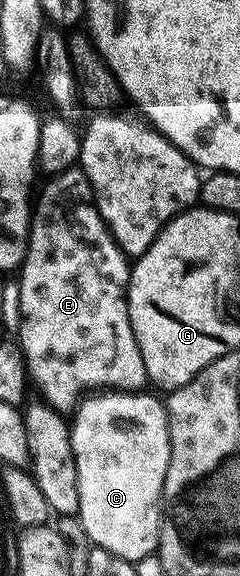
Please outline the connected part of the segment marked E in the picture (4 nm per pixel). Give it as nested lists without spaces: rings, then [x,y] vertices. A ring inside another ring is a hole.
[[[74,166],[50,175],[46,180],[49,181],[45,189],[36,193],[31,208],[29,245],[25,251],[25,261],[19,269],[19,343],[29,379],[34,385],[37,383],[41,391],[40,399],[51,405],[54,411],[69,414],[76,409],[82,397],[98,390],[142,391],[149,384],[149,375],[143,366],[143,354],[139,354],[139,342],[135,342],[129,321],[127,289],[131,264],[93,202],[87,174],[80,166]]]

